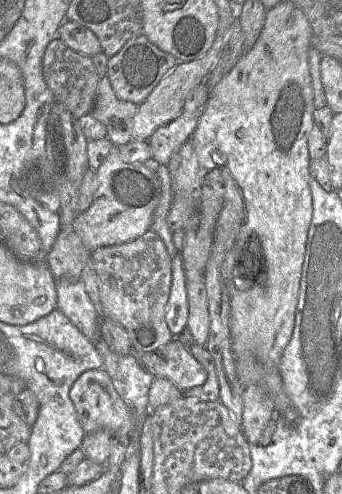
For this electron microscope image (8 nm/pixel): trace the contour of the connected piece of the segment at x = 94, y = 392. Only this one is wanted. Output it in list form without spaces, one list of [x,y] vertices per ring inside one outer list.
[[[103,368],[82,373],[71,386],[69,395],[85,434],[105,430],[112,435],[116,433],[132,435],[137,420],[131,409],[116,392],[109,375]]]

